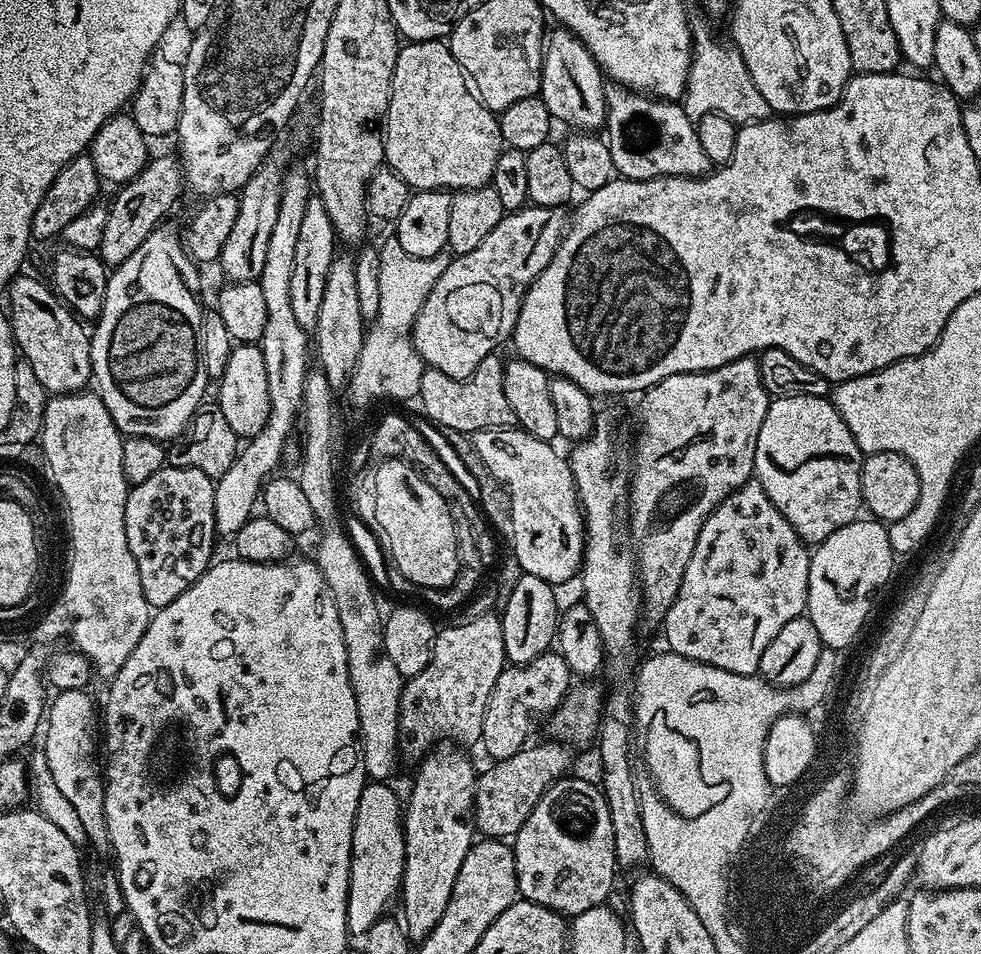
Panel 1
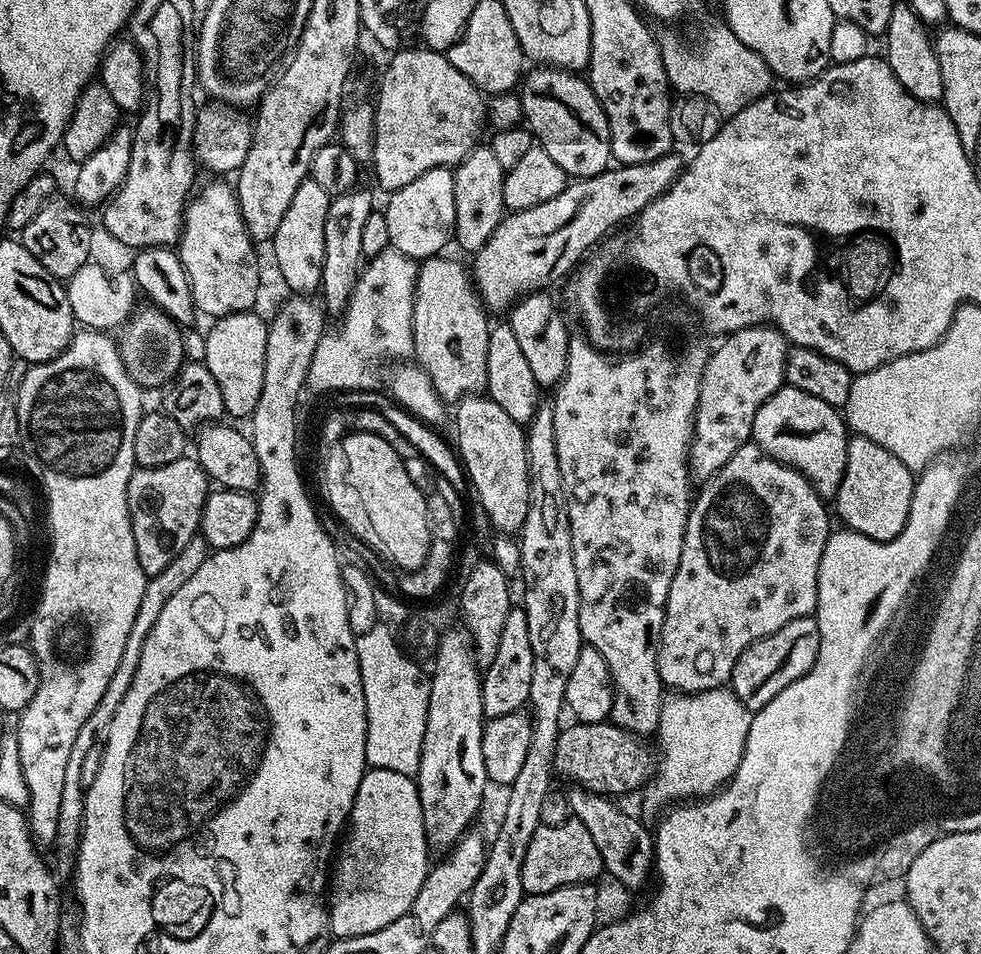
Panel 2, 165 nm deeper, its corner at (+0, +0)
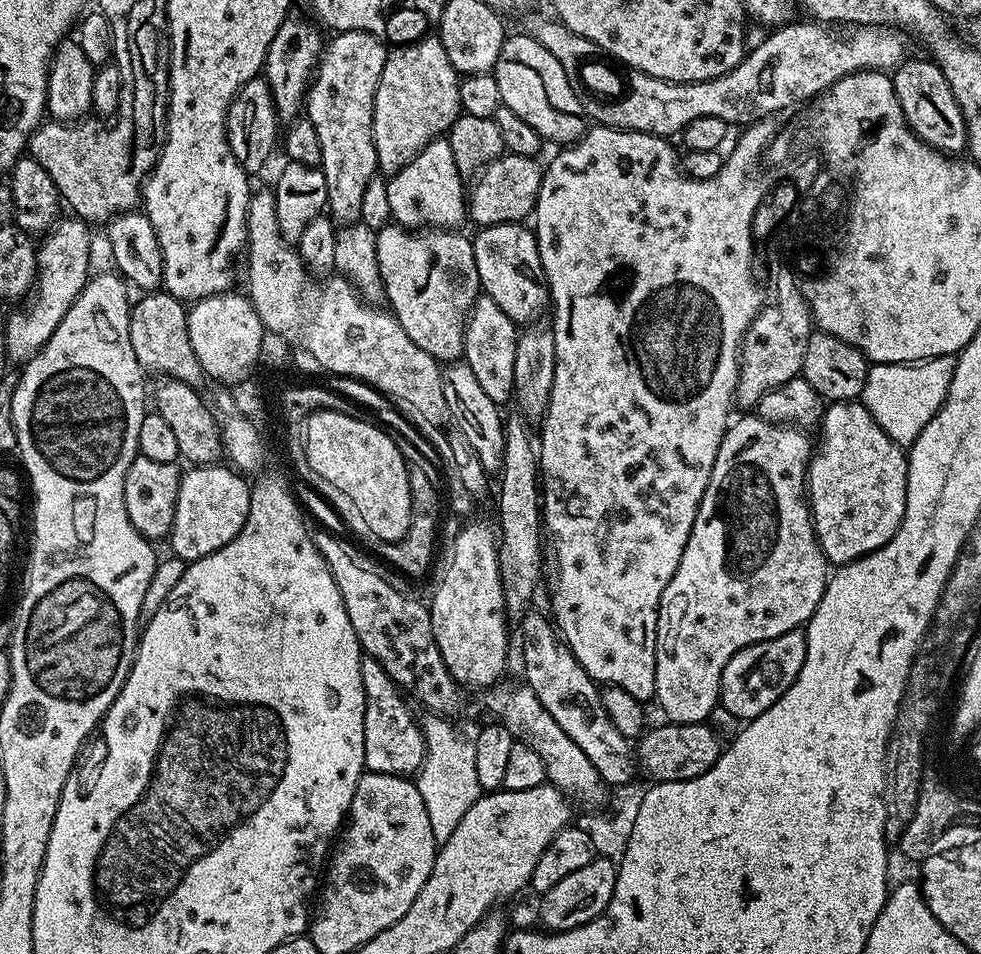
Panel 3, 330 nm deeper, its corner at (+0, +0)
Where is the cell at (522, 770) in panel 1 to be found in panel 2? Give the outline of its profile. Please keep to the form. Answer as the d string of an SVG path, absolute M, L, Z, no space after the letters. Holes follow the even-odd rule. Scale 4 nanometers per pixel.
M572 722L561 727L560 737L556 739L556 749L552 758L552 766L557 777L565 776L572 780L573 785L585 788L587 792L599 792L609 798L621 798L627 792L636 792L645 787L654 775L654 752L647 748L645 741L633 732L627 732L617 724L605 722L603 724L582 724Z

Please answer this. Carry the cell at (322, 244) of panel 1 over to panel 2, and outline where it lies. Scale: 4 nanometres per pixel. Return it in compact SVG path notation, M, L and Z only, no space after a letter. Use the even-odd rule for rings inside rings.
M311 178L298 186L282 223L270 241L272 256L276 259L276 268L282 279L288 283L288 292L292 294L312 294L320 287L322 262L326 258L326 210L330 210L332 197L318 182Z

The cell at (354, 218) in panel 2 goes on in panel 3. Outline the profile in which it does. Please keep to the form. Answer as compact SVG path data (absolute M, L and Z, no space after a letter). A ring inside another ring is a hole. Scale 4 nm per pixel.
M368 31L337 33L321 53L305 95L306 118L314 123L320 143L318 165L326 178L327 211L333 221L347 226L360 219L362 196L377 175L373 138L373 106L382 76L380 52L385 41Z

